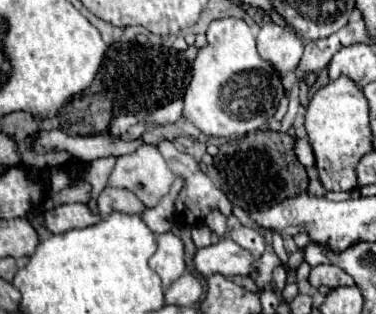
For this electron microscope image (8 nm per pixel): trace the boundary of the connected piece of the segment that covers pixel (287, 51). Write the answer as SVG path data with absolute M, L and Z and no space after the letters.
M273 21L265 23L257 35L257 49L263 59L267 59L285 77L293 71L303 55L303 39L289 27L281 27Z

